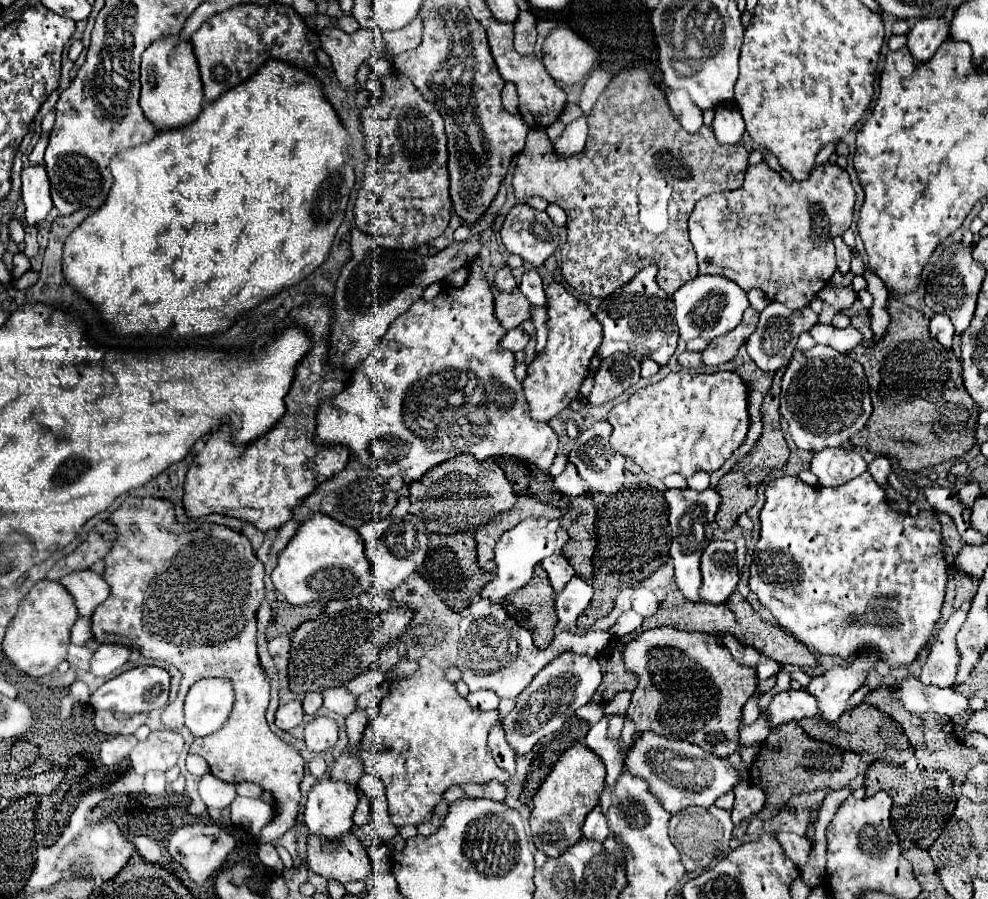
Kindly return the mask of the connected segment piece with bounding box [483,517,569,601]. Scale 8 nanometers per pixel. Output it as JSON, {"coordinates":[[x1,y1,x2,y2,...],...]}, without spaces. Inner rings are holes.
{"coordinates":[[525,519,519,525,515,525,513,529,509,529,507,533,501,535,501,539,495,545,495,563,497,563,497,571,491,583,485,585,483,595,489,597,491,601,499,601,511,593,515,593,517,589,521,589,523,585,527,585,533,577,533,569,537,563,541,563,545,557,549,557,551,553,563,549,563,545,567,543,569,535,565,529,555,529,551,531,549,521,547,519]]}

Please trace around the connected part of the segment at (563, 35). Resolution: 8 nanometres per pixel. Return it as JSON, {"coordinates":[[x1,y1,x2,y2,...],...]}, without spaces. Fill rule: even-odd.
{"coordinates":[[555,27,543,43,541,59,557,83,573,85,589,73,597,61,597,51,569,27]]}

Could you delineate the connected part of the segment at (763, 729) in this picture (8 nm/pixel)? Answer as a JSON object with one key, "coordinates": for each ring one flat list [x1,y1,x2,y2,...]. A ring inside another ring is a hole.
{"coordinates":[[761,713,759,719,749,725,749,727,741,727,741,747,751,747,751,745,759,745,767,739,767,735,771,733,771,723,769,723,769,713]]}

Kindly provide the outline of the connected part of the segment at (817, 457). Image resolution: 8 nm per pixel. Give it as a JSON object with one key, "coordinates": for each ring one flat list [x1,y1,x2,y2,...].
{"coordinates":[[835,447,813,453,811,471,819,477,821,487,835,487,865,473,867,463,855,449]]}

